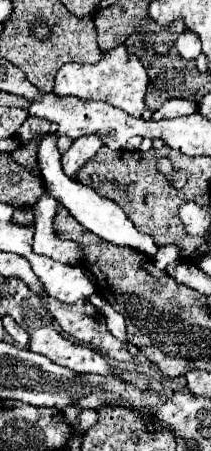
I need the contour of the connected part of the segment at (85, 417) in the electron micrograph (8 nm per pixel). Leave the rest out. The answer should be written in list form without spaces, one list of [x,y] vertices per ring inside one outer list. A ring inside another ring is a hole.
[[[81,409],[79,415],[77,415],[77,421],[79,421],[79,433],[85,435],[93,425],[97,425],[99,415],[93,409]]]

